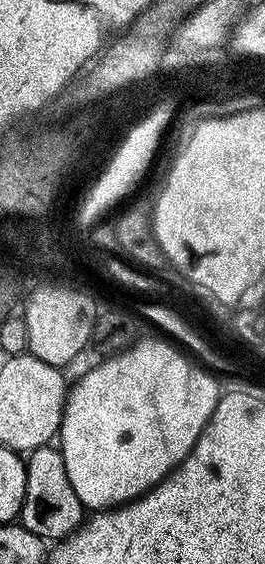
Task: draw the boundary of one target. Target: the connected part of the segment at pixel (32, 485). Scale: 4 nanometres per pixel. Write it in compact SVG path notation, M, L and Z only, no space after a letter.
M48 444L30 451L26 455L28 480L25 484L24 504L18 521L29 532L44 540L62 540L68 538L73 531L79 529L85 521L85 507L73 492L73 484L69 484L69 476L65 472L63 451Z

